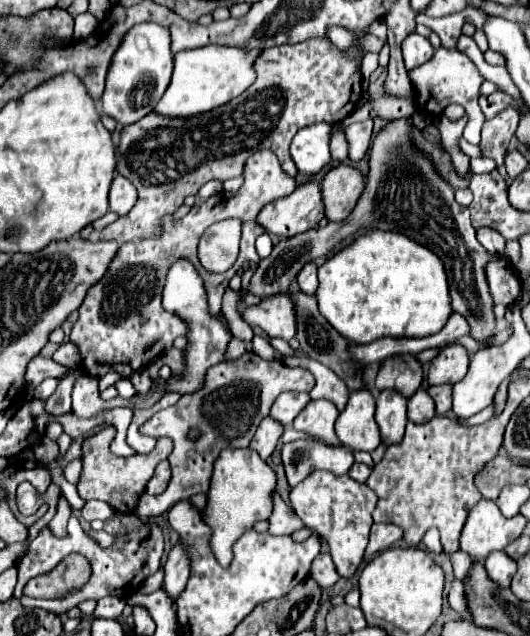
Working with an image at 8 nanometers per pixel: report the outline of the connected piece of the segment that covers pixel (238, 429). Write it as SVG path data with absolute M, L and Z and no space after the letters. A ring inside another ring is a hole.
M244 353L234 361L222 361L212 365L206 371L204 385L188 395L182 395L180 401L172 407L166 407L152 415L146 423L140 425L142 435L150 437L170 437L174 449L168 457L172 467L172 479L168 489L156 497L140 497L134 515L138 517L158 517L166 513L174 503L188 499L196 493L206 493L210 487L212 463L226 447L248 447L256 427L264 417L268 417L274 399L284 391L306 391L314 387L314 375L302 367L288 367L282 361L264 361L256 353ZM198 429L198 439L190 439L188 433Z

